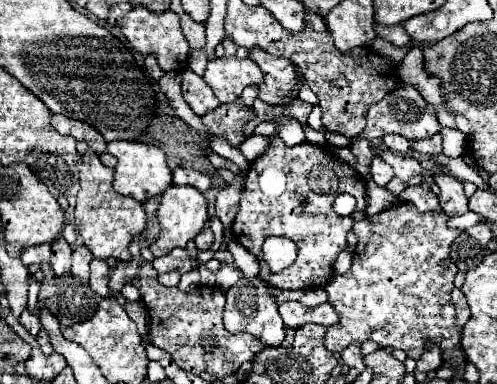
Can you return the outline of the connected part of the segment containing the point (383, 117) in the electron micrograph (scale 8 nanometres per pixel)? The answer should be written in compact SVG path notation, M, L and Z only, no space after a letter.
M400 85L400 87L396 87L380 103L376 103L376 105L370 107L366 119L368 119L368 125L360 133L360 139L368 139L368 141L380 139L386 133L396 133L396 135L402 135L402 137L406 137L410 141L430 139L432 135L440 133L440 129L442 129L442 125L436 121L436 117L432 117L432 113L428 111L428 105L422 99L422 95L412 85Z

